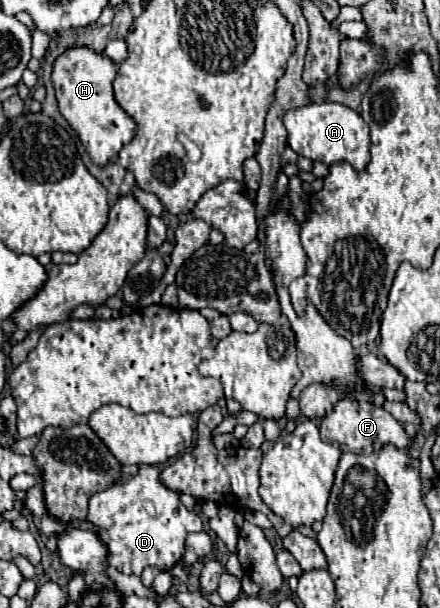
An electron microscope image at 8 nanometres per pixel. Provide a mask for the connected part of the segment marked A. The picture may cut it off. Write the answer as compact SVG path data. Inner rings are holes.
M310 103L290 109L284 115L284 127L288 131L288 145L312 161L326 165L336 161L348 161L356 171L366 169L370 161L370 135L362 117L342 103Z

